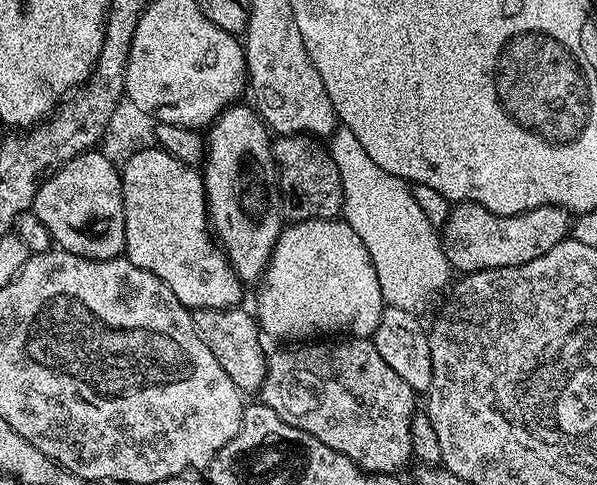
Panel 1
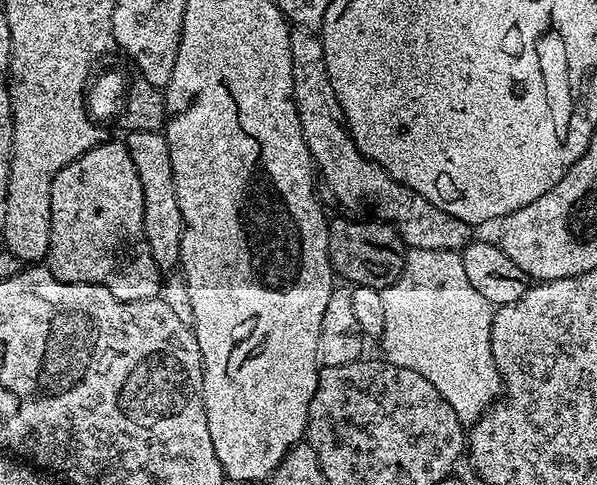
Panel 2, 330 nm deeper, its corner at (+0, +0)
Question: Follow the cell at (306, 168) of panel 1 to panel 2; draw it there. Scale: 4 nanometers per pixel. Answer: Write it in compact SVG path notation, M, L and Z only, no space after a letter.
M348 218L332 220L328 226L328 257L333 273L345 276L349 285L371 284L373 288L385 289L400 278L404 268L406 245L399 232L390 224L375 218Z

